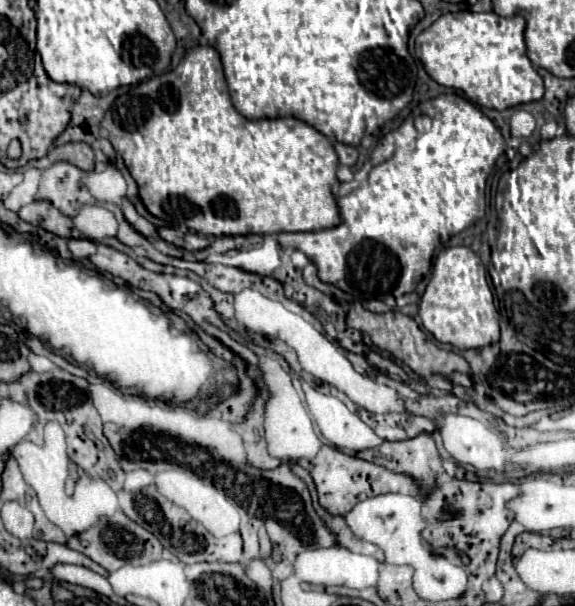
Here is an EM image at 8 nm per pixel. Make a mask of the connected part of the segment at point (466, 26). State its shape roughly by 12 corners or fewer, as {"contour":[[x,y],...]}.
{"contour":[[443,14],[415,40],[473,104],[543,98],[525,18]]}

